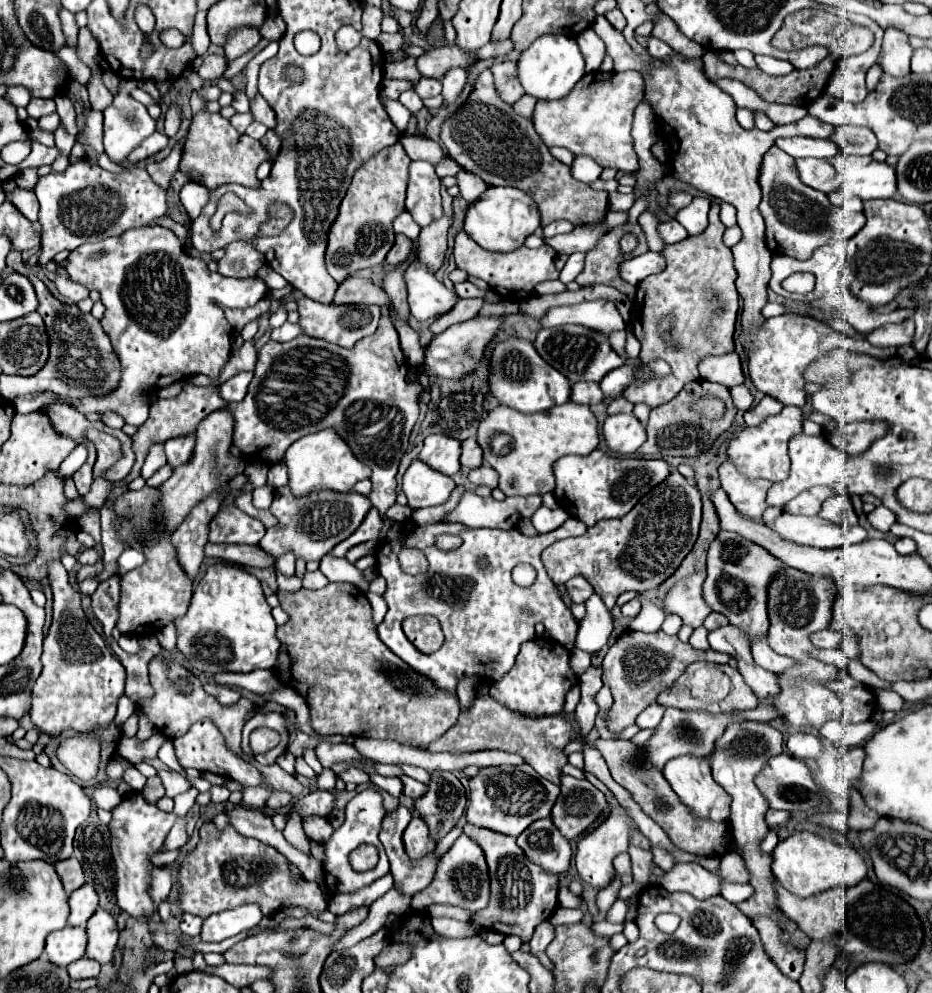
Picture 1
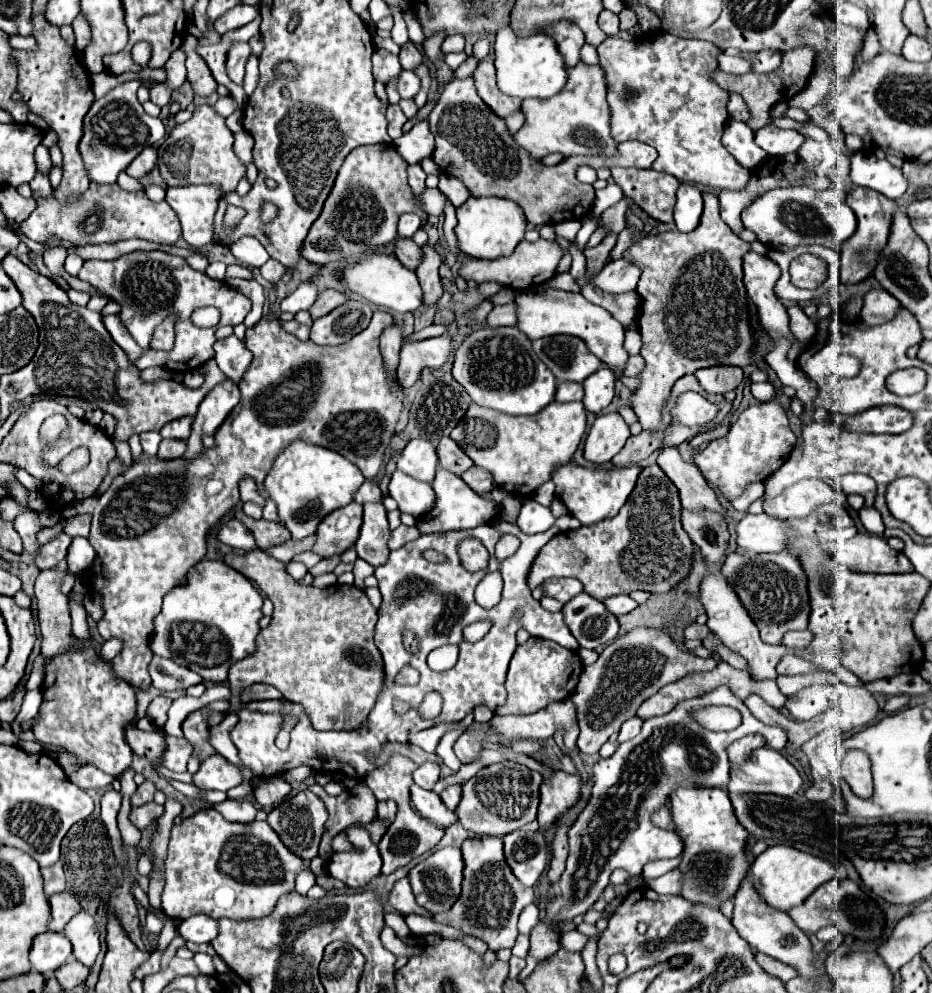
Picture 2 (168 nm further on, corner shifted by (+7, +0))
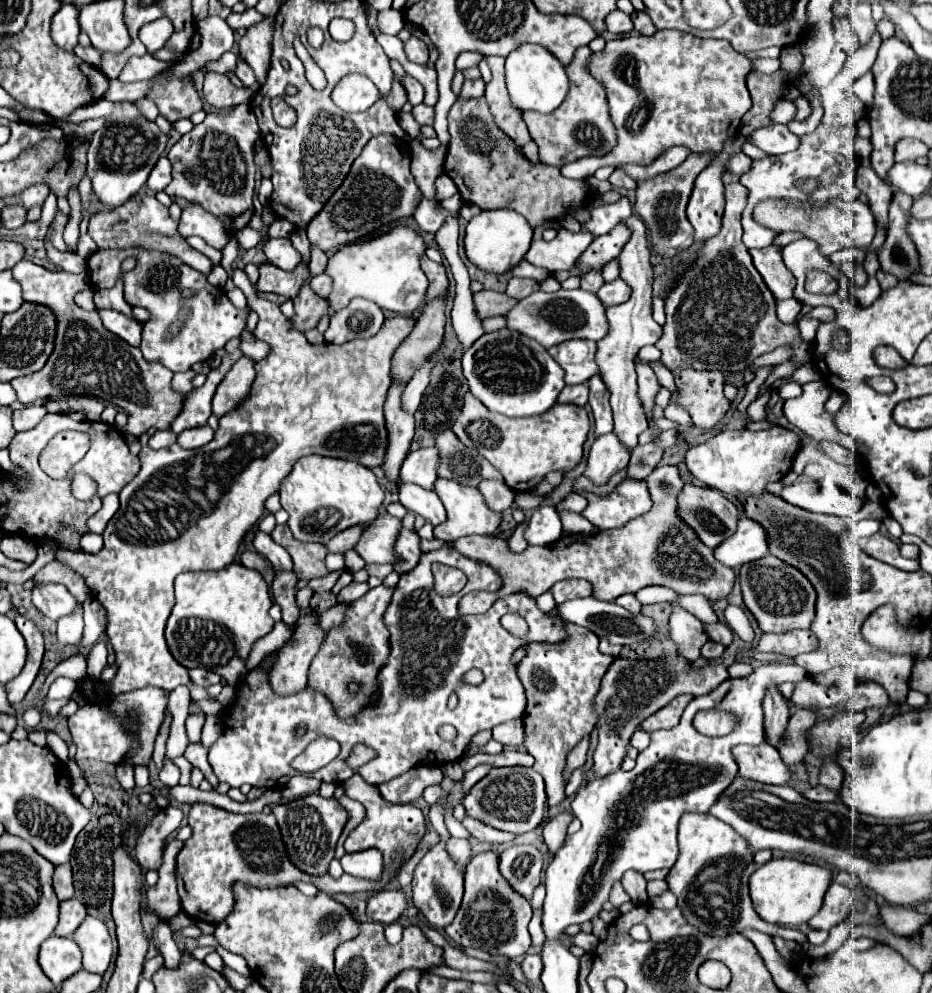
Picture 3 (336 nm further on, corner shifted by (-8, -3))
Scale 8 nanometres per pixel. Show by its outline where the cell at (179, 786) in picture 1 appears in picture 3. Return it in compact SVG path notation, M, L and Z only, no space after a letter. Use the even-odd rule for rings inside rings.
M169 838L163 850L159 882L147 888L149 910L153 910L157 916L163 916L167 920L181 912L179 894L177 894L177 874L175 874L175 860L181 848L183 848L183 842L179 838Z

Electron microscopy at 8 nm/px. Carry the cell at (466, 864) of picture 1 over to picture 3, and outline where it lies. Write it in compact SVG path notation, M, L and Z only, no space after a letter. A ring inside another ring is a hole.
M443 844L431 848L425 858L417 864L413 874L413 904L423 912L427 922L435 928L445 928L455 918L463 898L463 872L443 850Z

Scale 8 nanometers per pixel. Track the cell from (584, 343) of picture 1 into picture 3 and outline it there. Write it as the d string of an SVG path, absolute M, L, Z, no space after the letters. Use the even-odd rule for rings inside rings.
M567 340L551 346L549 354L565 370L567 384L585 384L591 376L599 374L595 354L597 344L591 340Z

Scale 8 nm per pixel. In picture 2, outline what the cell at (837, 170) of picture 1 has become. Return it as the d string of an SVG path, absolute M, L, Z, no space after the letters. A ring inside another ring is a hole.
M866 151L854 153L850 161L850 177L854 185L874 189L888 199L900 199L908 189L902 169L894 167L886 159L876 159L874 153Z

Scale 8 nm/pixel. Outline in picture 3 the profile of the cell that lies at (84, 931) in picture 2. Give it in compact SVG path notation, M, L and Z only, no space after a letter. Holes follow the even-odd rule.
M87 916L83 924L73 932L73 940L83 952L83 968L87 972L103 974L109 968L113 956L113 944L103 920Z

